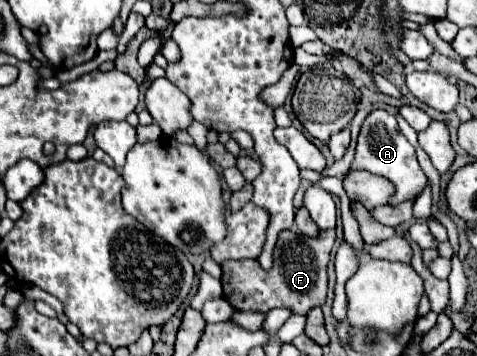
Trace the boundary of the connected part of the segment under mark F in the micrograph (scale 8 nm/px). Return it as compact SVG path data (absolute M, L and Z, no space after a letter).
M284 229L274 247L274 267L264 271L256 259L238 259L222 263L224 299L238 311L270 311L274 307L290 309L294 315L306 315L312 307L322 307L326 301L326 265L334 245L334 229L320 231L318 237L302 235L294 229Z

